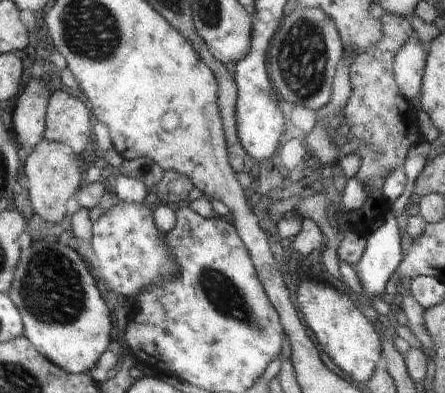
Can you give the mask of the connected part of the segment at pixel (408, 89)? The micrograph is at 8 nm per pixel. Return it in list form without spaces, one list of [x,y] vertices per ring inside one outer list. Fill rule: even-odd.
[[[417,38],[407,41],[394,56],[395,82],[410,103],[420,96],[426,56],[426,48]]]

